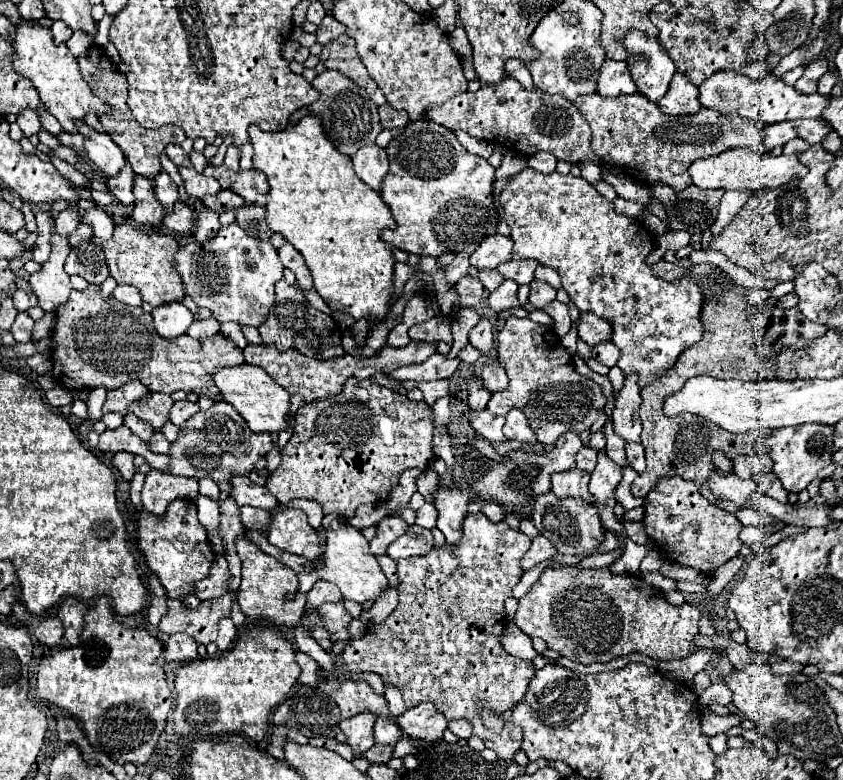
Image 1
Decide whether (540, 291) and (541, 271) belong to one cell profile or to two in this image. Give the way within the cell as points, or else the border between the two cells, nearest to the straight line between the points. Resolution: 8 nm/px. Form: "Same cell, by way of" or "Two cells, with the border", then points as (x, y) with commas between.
Two cells, with the border (534, 278), (546, 281), (547, 283), (549, 283), (549, 285), (551, 285), (551, 287), (554, 287), (557, 290)

